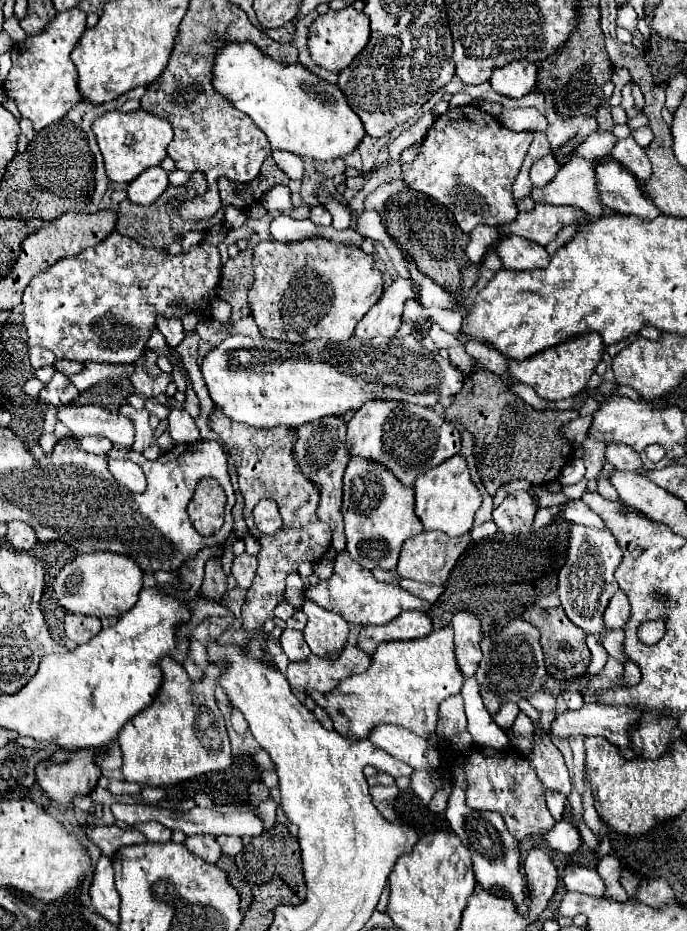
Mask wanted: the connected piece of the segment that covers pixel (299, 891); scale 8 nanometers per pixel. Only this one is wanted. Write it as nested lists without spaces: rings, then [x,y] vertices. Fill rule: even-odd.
[[[280,823],[274,829],[264,831],[258,837],[252,837],[252,841],[244,847],[244,851],[238,853],[238,857],[234,857],[234,859],[222,861],[220,869],[226,873],[230,885],[236,889],[242,885],[250,885],[250,887],[262,885],[266,881],[270,881],[274,875],[278,875],[300,899],[304,899],[304,875],[302,875],[302,863],[300,863],[300,845],[288,833],[288,829]]]

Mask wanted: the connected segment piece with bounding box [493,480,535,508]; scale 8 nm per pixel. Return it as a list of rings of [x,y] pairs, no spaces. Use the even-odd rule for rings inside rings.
[[[516,480],[501,486],[493,499],[493,506],[496,508],[504,498],[511,493],[527,491],[530,492],[534,489],[535,485],[526,480]]]

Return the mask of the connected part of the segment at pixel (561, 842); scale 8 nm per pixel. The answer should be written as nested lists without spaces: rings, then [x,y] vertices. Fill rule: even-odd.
[[[558,821],[554,831],[548,831],[544,835],[544,839],[548,841],[548,845],[562,853],[562,855],[572,855],[578,851],[582,839],[580,839],[580,833],[578,829],[572,825],[572,823],[566,823],[566,821]]]

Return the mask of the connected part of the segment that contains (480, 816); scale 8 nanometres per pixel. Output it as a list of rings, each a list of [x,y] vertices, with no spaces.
[[[452,765],[450,767],[452,779],[454,779],[454,789],[450,793],[448,809],[446,809],[446,819],[454,833],[460,837],[464,847],[472,853],[472,863],[474,863],[474,873],[476,881],[482,889],[502,889],[506,895],[516,897],[522,891],[526,891],[526,879],[520,873],[520,845],[518,841],[510,835],[510,831],[504,825],[502,815],[490,813],[490,811],[474,811],[466,805],[466,771],[462,765]]]

